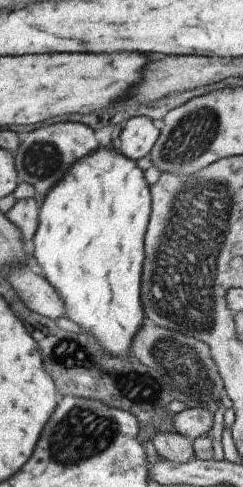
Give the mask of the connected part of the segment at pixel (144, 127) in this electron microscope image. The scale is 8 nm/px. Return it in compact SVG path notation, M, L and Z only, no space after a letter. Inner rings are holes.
M132 117L122 127L117 141L117 149L122 154L137 161L151 152L159 135L151 118Z

